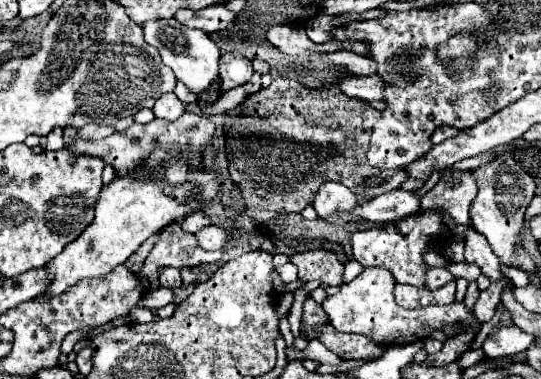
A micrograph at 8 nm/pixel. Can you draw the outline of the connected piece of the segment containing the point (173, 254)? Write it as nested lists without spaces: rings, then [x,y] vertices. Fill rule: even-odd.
[[[170,224],[160,232],[158,242],[154,244],[152,252],[148,254],[140,276],[140,282],[146,290],[158,288],[158,274],[162,268],[174,266],[202,266],[202,264],[216,264],[222,260],[222,250],[208,252],[202,250],[196,242],[196,236],[190,232],[184,232],[180,224]]]

